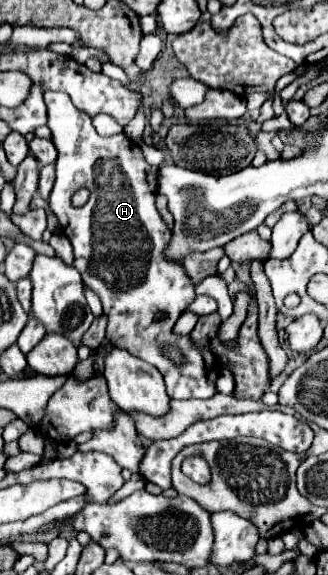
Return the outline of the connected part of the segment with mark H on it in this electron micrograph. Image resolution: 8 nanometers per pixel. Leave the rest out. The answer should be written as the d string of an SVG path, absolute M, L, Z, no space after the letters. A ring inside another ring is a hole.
M45 89L43 99L47 105L47 127L51 129L51 141L59 151L55 161L57 179L49 197L49 205L59 219L61 231L69 237L73 245L75 269L81 273L85 287L89 287L103 303L103 311L107 315L107 341L111 341L113 345L123 345L129 353L155 365L159 373L165 377L169 397L197 397L197 399L213 397L217 393L215 381L221 373L217 357L211 353L209 347L193 343L191 335L173 333L177 319L195 299L195 283L185 273L181 261L171 261L163 255L163 249L171 241L171 231L167 229L159 211L155 209L157 167L151 167L145 161L141 147L135 145L127 135L121 133L121 135L101 137L95 131L91 117L85 111L79 111L71 103L69 95ZM81 187L91 191L89 201L83 207L73 207L71 195ZM91 215L97 219L97 225L91 225ZM167 343L181 347L183 355L187 357L187 367L173 367L173 363L161 355L159 349L161 345Z

